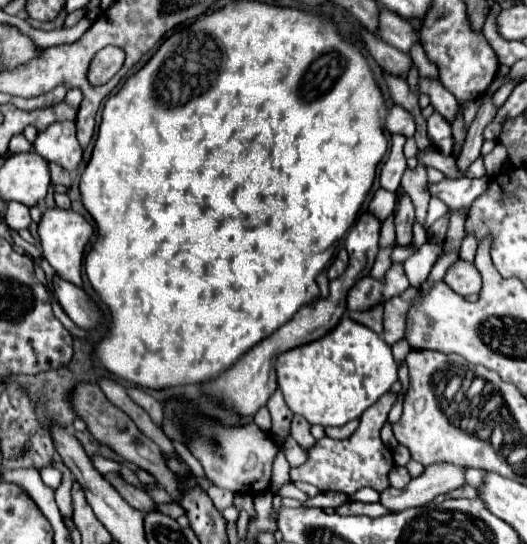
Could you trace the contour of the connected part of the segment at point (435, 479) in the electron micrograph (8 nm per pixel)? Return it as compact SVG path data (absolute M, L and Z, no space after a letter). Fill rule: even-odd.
M450 464L428 466L418 478L412 478L406 488L386 488L380 492L380 504L390 512L426 506L438 494L446 494L464 484L464 468Z

